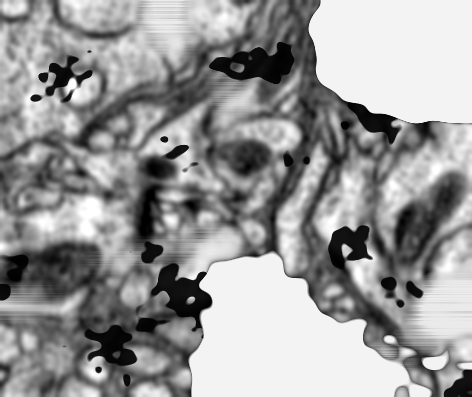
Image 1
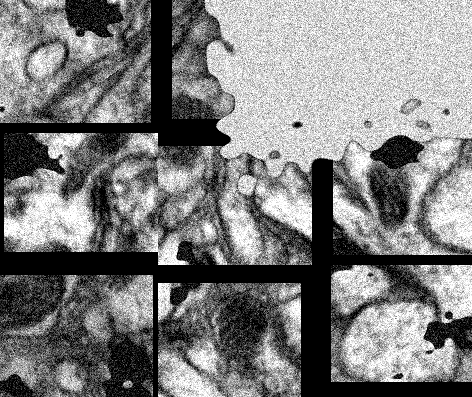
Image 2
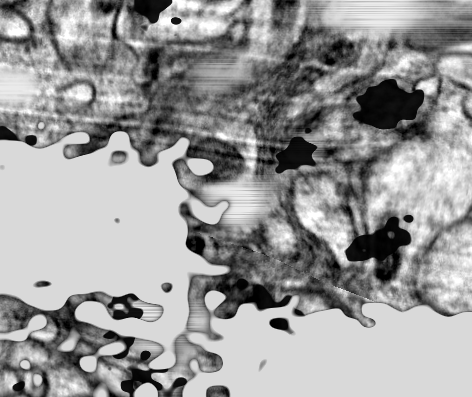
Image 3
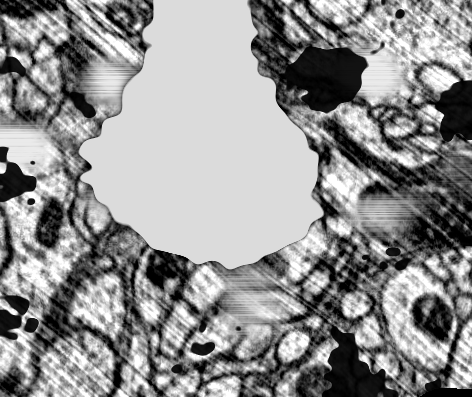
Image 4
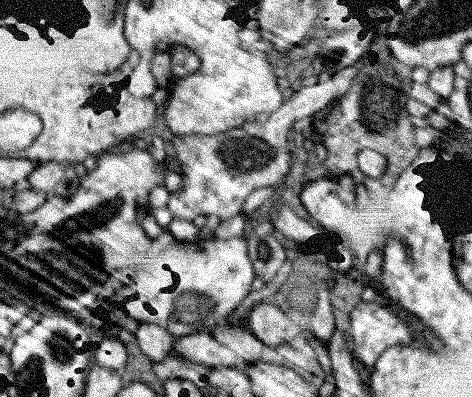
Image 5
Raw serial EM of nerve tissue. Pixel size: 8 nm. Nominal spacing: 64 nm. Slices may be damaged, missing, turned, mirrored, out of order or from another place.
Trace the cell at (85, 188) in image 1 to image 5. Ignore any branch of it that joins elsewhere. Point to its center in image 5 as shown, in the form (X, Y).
(58, 179)

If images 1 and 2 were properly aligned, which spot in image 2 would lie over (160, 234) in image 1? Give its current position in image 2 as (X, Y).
(117, 228)

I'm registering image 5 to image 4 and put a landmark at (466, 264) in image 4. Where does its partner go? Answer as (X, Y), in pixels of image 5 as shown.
(0, 324)

